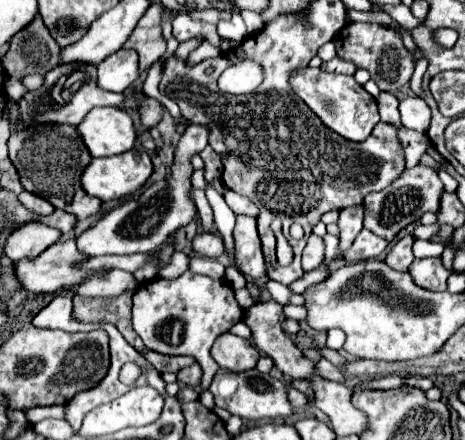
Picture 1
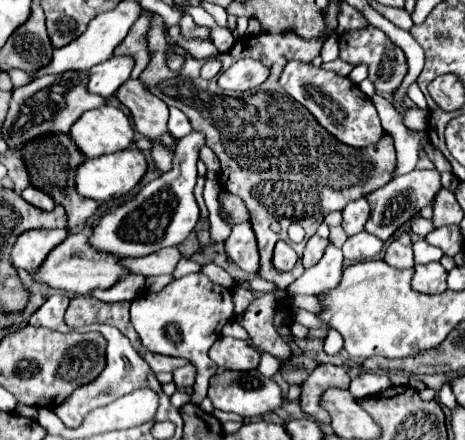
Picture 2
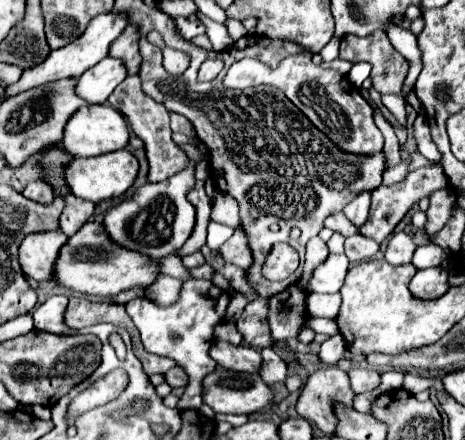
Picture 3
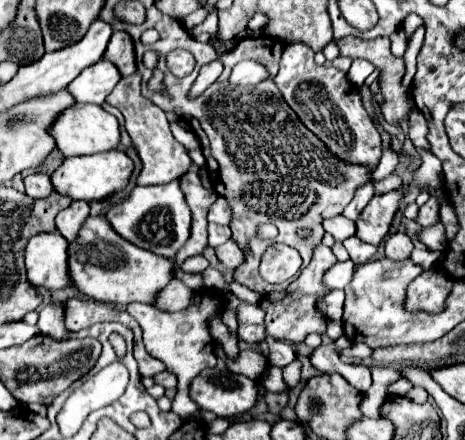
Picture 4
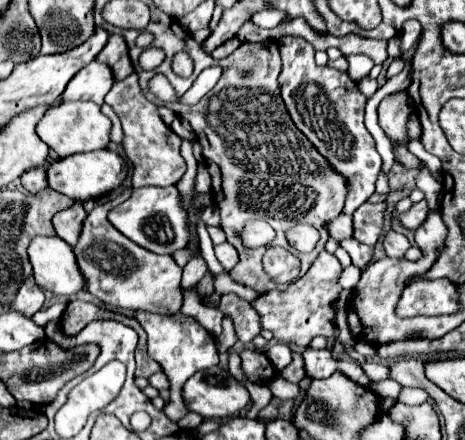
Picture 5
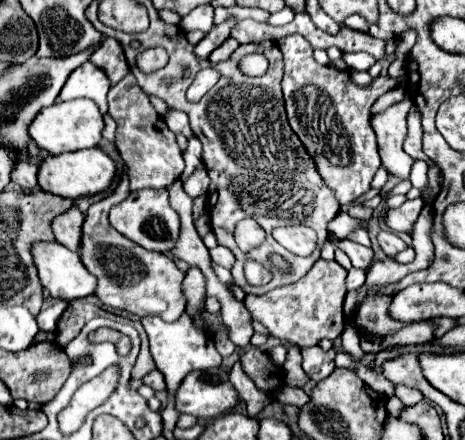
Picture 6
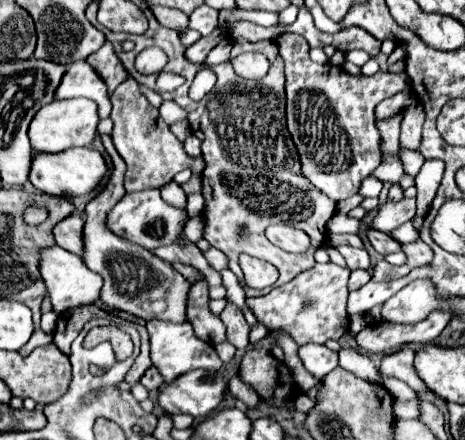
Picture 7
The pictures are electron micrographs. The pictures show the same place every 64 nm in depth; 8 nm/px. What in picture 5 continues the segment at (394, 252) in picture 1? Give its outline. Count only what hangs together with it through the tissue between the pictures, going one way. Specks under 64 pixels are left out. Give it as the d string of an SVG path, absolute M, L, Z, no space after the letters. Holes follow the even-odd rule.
M388 232L386 238L384 238L384 250L386 250L386 256L390 258L404 258L406 250L410 248L410 242L404 234L398 234L398 232Z

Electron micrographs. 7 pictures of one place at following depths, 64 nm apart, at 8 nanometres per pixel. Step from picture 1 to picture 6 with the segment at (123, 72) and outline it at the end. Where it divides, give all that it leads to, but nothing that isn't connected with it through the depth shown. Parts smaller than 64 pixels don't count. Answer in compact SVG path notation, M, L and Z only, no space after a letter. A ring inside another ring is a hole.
M86 62L70 74L68 82L64 84L60 92L60 100L90 98L98 104L100 112L106 114L108 112L108 102L106 102L108 90L110 90L110 80L106 72L102 72L102 68L94 66L92 62Z

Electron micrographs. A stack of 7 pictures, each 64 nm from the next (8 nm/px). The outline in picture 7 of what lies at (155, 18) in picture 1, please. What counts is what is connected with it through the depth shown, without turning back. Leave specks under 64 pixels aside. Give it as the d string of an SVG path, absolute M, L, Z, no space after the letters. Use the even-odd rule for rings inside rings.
M106 42L98 52L94 52L92 56L88 56L90 66L102 76L102 80L108 86L108 92L112 92L118 84L122 84L126 80L126 68L120 64L112 42Z

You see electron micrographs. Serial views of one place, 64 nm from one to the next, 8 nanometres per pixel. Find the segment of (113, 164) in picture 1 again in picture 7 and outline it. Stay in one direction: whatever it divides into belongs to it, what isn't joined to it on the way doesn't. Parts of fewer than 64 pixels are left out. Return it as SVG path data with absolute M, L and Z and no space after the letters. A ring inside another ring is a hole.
M86 146L86 148L72 148L58 154L40 154L32 160L30 182L44 194L52 196L82 196L94 190L106 174L106 160L104 156Z

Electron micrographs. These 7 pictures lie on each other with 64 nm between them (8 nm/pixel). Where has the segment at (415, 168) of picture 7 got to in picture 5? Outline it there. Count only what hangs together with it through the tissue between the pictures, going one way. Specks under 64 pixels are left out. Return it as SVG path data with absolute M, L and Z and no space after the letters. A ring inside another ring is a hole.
M426 168L420 170L418 178L416 178L416 186L426 194L426 200L432 208L440 208L440 200L442 200L442 184L436 182L432 176L428 176Z

